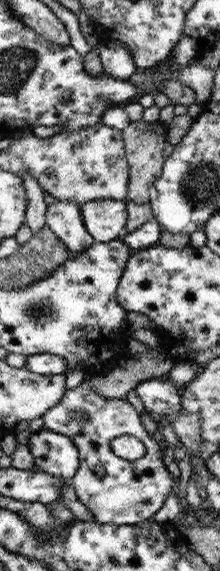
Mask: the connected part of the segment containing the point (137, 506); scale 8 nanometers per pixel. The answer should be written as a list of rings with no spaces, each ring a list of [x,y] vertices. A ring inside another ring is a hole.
[[[81,382],[81,384],[77,385],[74,388],[67,390],[67,394],[64,395],[64,398],[61,399],[61,402],[57,404],[57,406],[53,408],[49,408],[47,412],[42,416],[44,420],[44,428],[51,429],[53,432],[64,433],[65,436],[72,437],[75,443],[79,446],[80,449],[80,463],[79,470],[76,471],[76,474],[72,476],[71,479],[68,480],[68,483],[73,486],[75,489],[77,497],[79,497],[79,501],[93,513],[94,520],[97,524],[138,524],[138,523],[145,523],[145,520],[151,519],[153,514],[157,513],[159,509],[162,508],[165,500],[167,500],[167,496],[173,493],[173,474],[165,467],[165,463],[160,455],[160,447],[156,440],[149,435],[149,433],[143,427],[143,423],[141,423],[141,416],[139,412],[137,412],[133,406],[127,401],[127,399],[119,400],[115,398],[104,398],[101,396],[100,393],[97,393],[95,389],[92,388],[91,385],[85,384],[85,382]],[[85,414],[90,415],[90,420],[79,420],[78,415]],[[123,435],[131,435],[137,437],[147,448],[145,451],[145,455],[143,457],[138,458],[137,460],[125,460],[125,458],[118,457],[117,455],[113,454],[112,449],[112,440],[117,438],[118,436]]]

